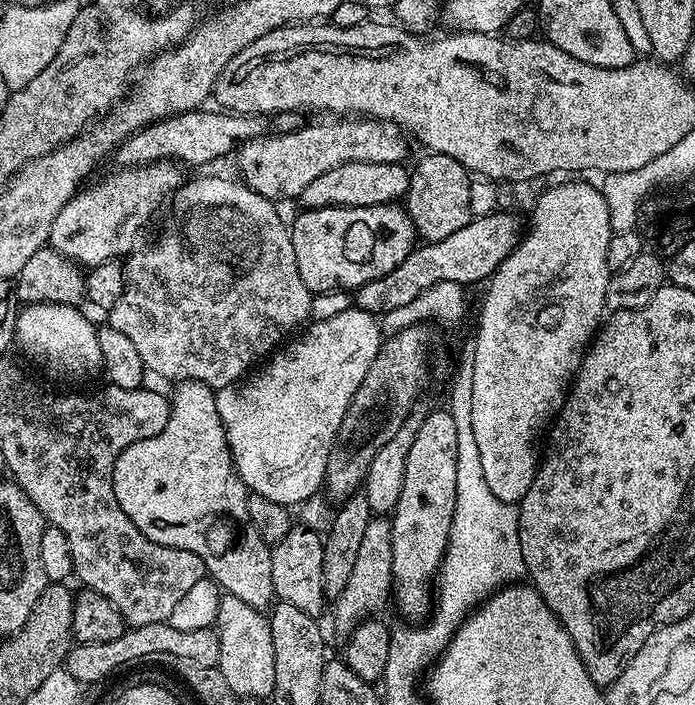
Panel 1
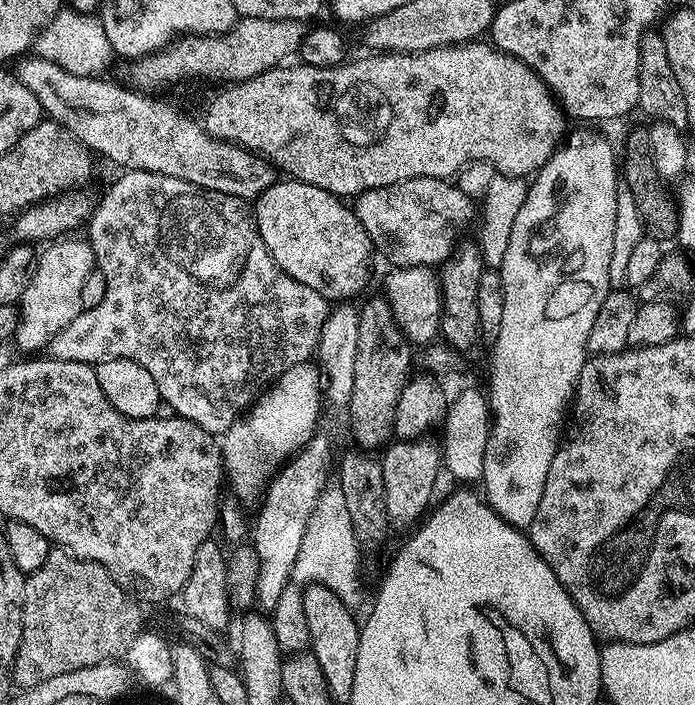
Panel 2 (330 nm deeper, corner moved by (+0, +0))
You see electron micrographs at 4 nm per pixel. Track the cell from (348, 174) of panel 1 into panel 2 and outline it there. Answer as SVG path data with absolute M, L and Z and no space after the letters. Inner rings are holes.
M410 178L394 186L366 190L355 197L354 211L372 240L373 249L381 252L392 268L443 265L456 251L459 236L478 216L474 201L448 178Z

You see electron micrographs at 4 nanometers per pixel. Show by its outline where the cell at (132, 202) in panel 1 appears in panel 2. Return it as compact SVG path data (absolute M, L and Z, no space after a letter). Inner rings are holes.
M60 238L49 243L45 252L39 253L34 270L34 278L30 278L30 286L26 286L26 294L22 294L19 302L20 321L14 337L14 344L21 348L21 353L36 354L39 348L47 349L60 332L78 318L82 310L82 285L86 282L86 274L90 274L96 268L96 259L92 253L92 246L87 239L68 240L72 238Z

